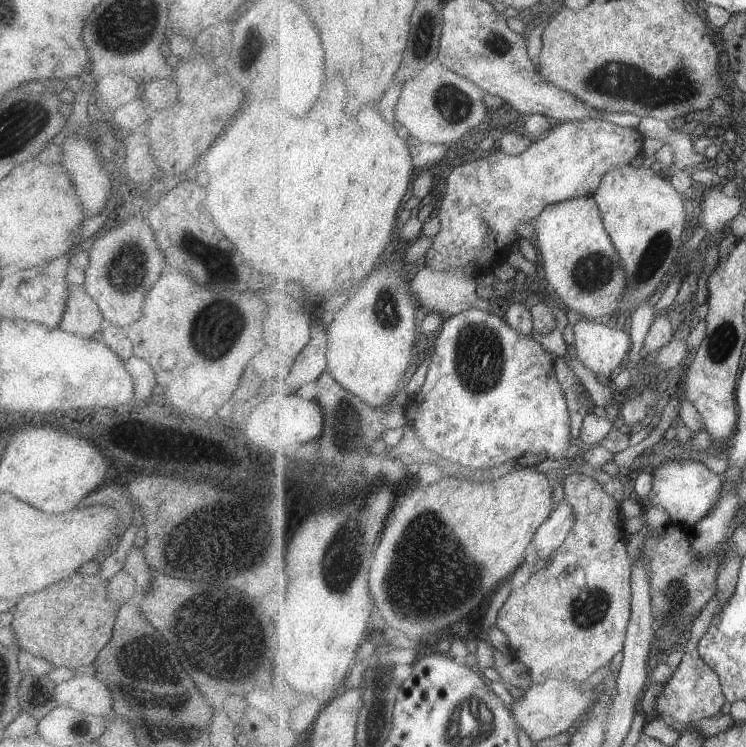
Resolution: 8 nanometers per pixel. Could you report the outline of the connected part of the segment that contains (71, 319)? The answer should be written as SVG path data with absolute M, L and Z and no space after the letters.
M69 284L66 308L57 326L62 332L91 338L101 328L101 314L81 285Z

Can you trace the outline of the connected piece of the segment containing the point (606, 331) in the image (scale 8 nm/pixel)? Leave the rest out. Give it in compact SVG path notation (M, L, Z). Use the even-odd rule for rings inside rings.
M593 318L580 320L573 327L574 346L576 347L577 359L589 368L595 375L614 375L619 370L619 364L633 358L633 342L629 329L622 322L615 321L613 324L595 322Z

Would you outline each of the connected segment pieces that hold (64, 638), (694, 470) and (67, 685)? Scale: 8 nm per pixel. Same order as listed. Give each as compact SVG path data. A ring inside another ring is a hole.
M73 574L65 580L54 582L37 592L23 595L17 600L17 604L11 609L11 630L17 642L20 652L29 652L33 656L43 658L51 666L75 669L92 664L97 652L111 638L111 633L117 618L117 610L120 605L113 600L107 600L107 583L97 574L81 576Z
M667 460L653 470L653 473L655 480L647 498L648 503L651 506L663 506L671 515L673 523L682 524L688 529L703 520L705 516L709 516L723 498L723 477L699 461Z
M75 675L54 686L55 700L78 713L107 718L114 707L114 696L94 675Z

